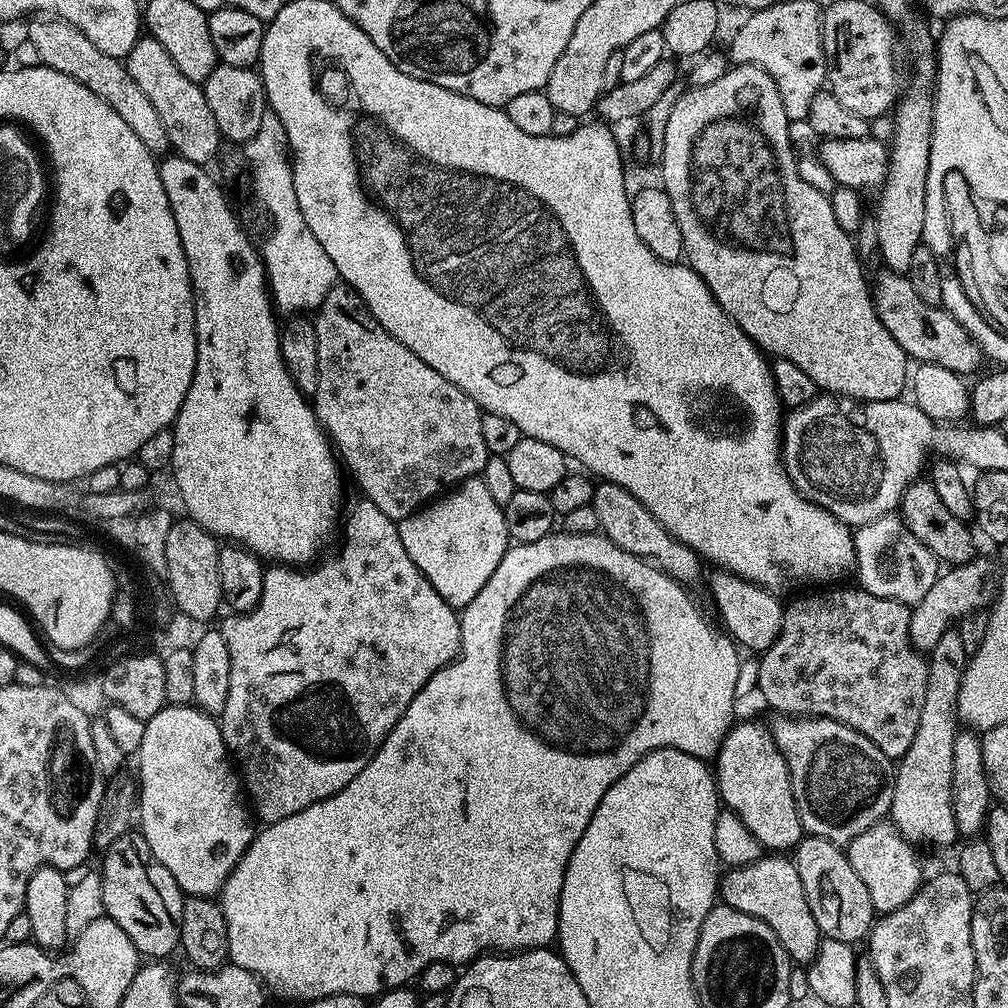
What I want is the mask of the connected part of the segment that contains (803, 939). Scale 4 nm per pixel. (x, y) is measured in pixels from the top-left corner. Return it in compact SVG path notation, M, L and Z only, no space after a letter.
M764 854L741 868L728 868L720 881L718 896L734 910L766 922L778 934L778 942L782 942L788 957L797 965L807 966L818 954L822 933L818 922L814 922L814 914L810 914L810 902L806 902L806 890L802 890L796 861L784 856L787 855Z

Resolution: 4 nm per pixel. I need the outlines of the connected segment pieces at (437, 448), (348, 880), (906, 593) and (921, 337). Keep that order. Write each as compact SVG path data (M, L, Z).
M338 282L326 294L314 316L317 334L318 386L314 407L343 467L361 488L363 499L374 502L386 518L397 522L453 489L471 476L480 476L490 455L482 438L484 412L454 382L426 366L414 350L402 346L370 314L349 284Z
M556 530L551 536L538 538L536 544L513 543L502 558L502 562L498 562L498 570L494 570L494 574L490 574L490 582L486 582L486 586L482 586L482 590L478 590L478 594L459 613L460 655L451 664L438 669L430 678L430 682L426 682L426 686L422 686L422 690L418 690L418 694L414 694L414 702L410 702L406 714L402 714L402 718L398 718L394 730L390 730L390 734L384 739L382 746L374 754L374 758L362 770L362 774L358 774L358 778L354 778L354 782L342 786L342 790L338 790L338 794L330 794L330 798L326 798L322 802L314 802L314 806L306 806L306 810L298 810L298 814L290 814L290 818L282 818L273 824L264 824L261 827L261 832L259 829L253 835L250 846L234 866L234 870L228 876L228 880L218 896L219 906L224 911L226 918L229 961L242 966L242 970L253 972L263 982L265 989L272 991L273 988L282 999L307 1002L330 994L354 994L365 998L375 998L385 992L391 992L394 988L402 988L409 982L415 981L421 970L430 966L430 962L445 960L447 964L464 966L475 960L477 956L485 955L489 950L495 950L500 954L511 954L525 948L543 948L551 945L556 940L562 882L566 874L566 866L570 862L570 854L574 854L574 846L578 846L578 838L582 838L586 826L590 826L590 818L594 818L594 810L598 810L598 802L602 802L602 794L606 794L606 790L610 790L610 786L614 786L614 782L618 782L618 778L622 778L622 774L626 774L626 770L630 770L630 766L634 766L634 762L646 758L646 754L659 748L677 748L686 754L697 756L702 761L711 761L720 753L722 742L733 726L732 711L738 707L736 687L738 686L738 674L742 663L742 652L731 636L721 631L715 623L712 625L704 617L703 610L696 605L695 598L688 591L689 589L685 585L674 577L667 576L655 564L640 560L634 554L622 550L622 546L616 546L614 542L610 542L608 536L600 532L570 534L563 530Z
M889 514L874 518L874 522L866 522L859 525L855 529L852 541L854 542L854 550L856 551L856 563L854 565L855 575L860 575L858 580L859 587L865 588L870 594L874 594L878 598L894 598L903 604L914 606L922 597L924 597L924 589L926 580L920 577L920 568L914 561L908 560L908 544L910 545L910 537L908 528L904 525L899 515Z
M880 270L876 280L874 276L874 303L882 326L890 330L890 338L902 346L909 361L944 366L963 378L981 371L982 353L974 338L970 338L968 331L944 307L922 302L905 273Z

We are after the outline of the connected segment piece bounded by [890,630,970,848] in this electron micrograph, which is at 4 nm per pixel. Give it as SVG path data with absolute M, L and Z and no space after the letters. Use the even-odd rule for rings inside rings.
M949 630L942 634L942 638L938 638L928 660L922 718L914 733L914 742L910 742L910 750L906 750L906 754L899 757L896 764L896 789L890 820L913 846L933 844L936 848L948 848L958 840L952 805L954 738L958 731L956 703L969 659L970 653L966 646L962 646L959 631Z

